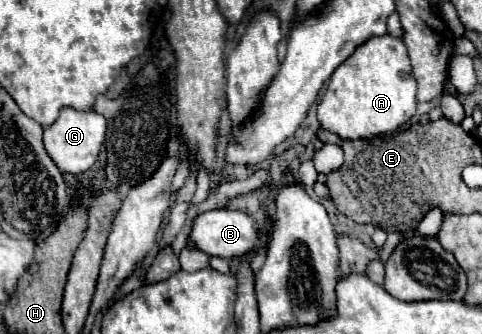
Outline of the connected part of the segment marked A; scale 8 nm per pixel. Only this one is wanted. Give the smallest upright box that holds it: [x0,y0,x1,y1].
[318,35,416,139]

